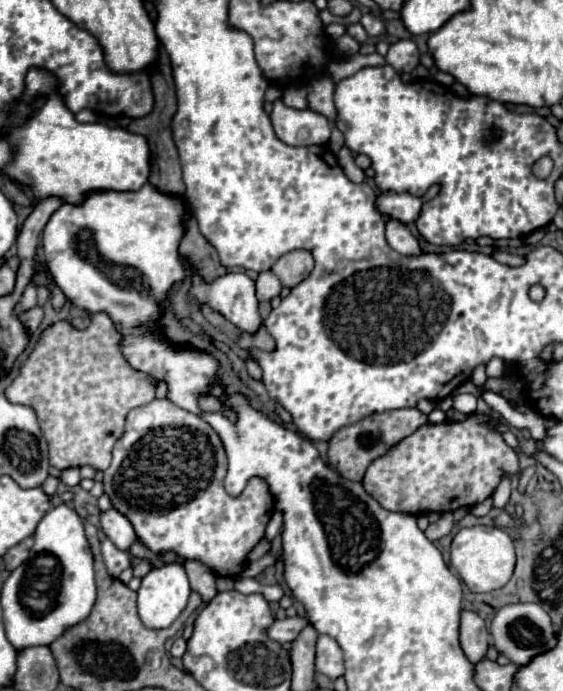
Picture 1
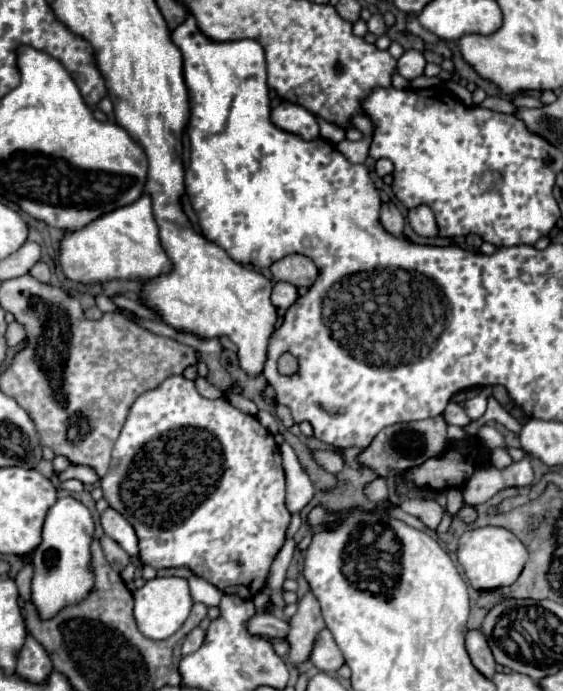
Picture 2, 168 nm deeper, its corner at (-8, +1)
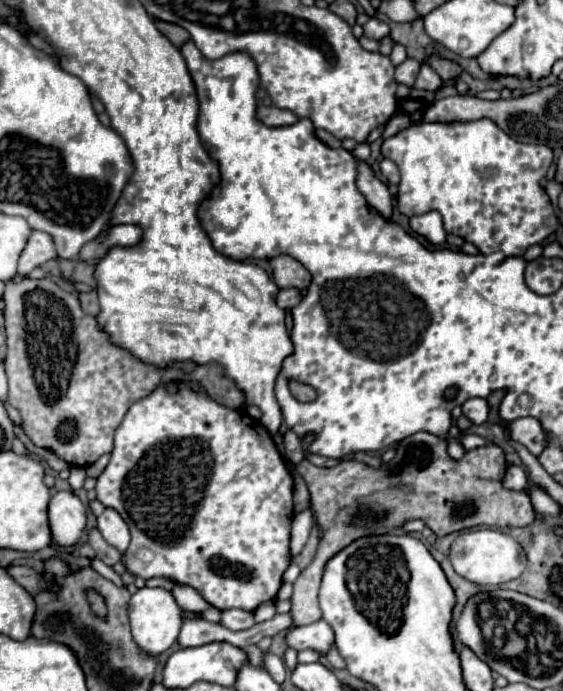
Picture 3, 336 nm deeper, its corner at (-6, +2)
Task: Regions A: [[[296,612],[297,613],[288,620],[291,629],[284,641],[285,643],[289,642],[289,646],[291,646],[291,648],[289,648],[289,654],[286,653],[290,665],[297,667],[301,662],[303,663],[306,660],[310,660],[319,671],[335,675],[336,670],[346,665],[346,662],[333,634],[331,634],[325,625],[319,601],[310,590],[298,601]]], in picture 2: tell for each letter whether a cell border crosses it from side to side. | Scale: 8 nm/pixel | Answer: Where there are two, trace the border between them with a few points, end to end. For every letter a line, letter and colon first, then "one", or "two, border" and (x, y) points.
A: two, border (325, 627), (315, 637), (310, 651), (310, 659)

